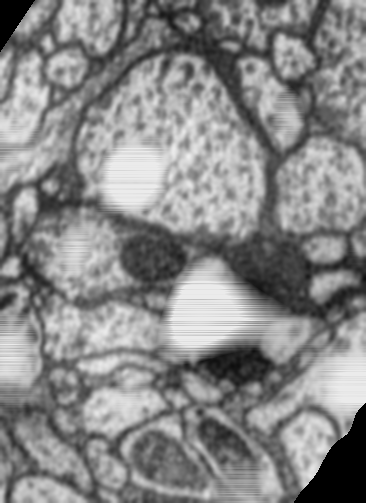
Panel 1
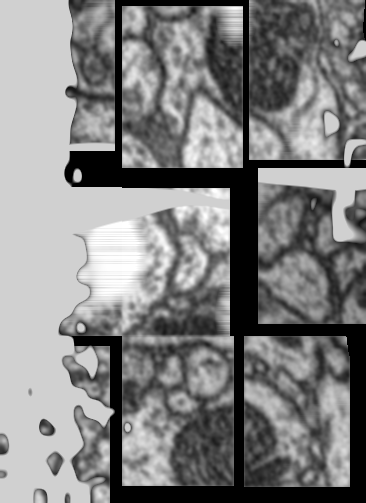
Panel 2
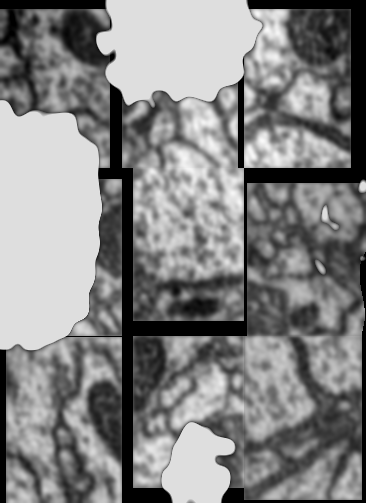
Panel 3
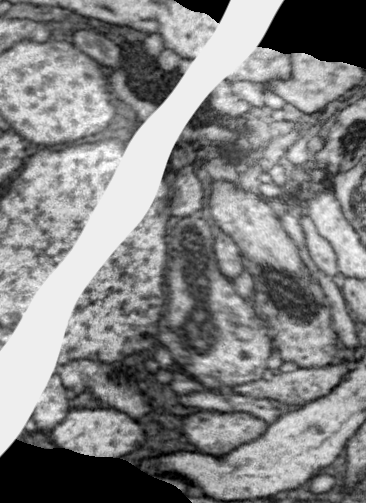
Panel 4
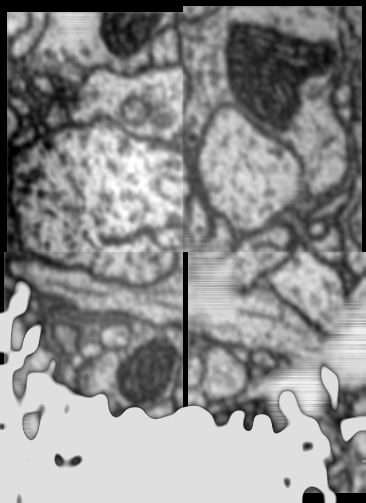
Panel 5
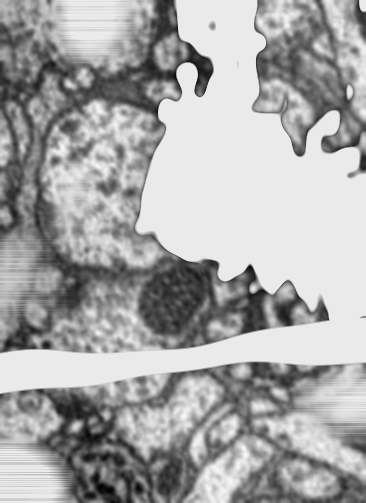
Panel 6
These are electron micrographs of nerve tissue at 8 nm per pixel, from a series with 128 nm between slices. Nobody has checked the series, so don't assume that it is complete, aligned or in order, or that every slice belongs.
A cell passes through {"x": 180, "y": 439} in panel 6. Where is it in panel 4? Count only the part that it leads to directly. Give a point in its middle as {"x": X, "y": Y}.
{"x": 297, "y": 310}

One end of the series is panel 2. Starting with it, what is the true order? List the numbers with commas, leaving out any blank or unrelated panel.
2, 5, 3, 4, 1, 6

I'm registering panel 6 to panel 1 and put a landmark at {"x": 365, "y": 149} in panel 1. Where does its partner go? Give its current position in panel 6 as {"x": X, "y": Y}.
{"x": 280, "y": 65}

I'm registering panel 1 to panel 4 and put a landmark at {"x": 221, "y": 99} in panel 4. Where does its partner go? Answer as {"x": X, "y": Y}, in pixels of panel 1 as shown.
{"x": 297, "y": 328}

